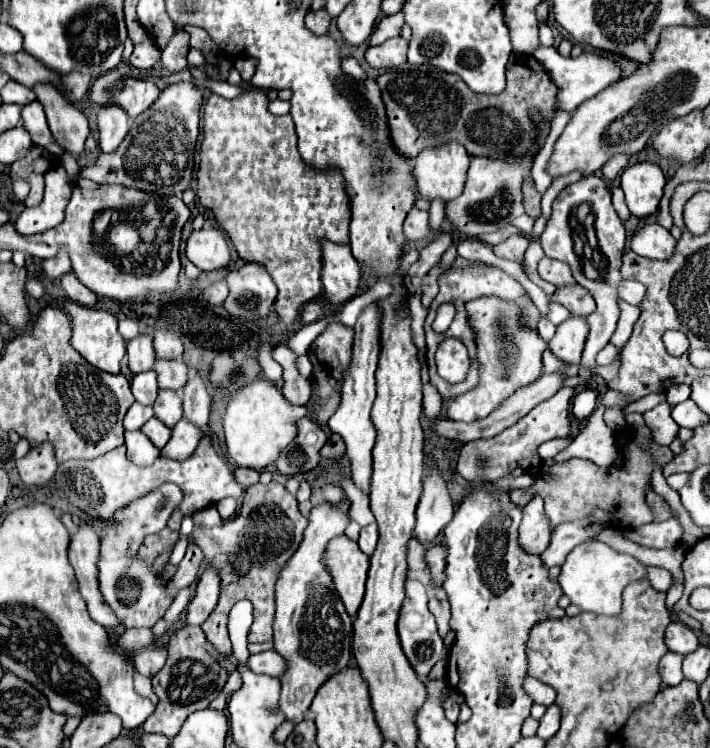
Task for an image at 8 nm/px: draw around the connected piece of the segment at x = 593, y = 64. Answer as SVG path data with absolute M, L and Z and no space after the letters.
M538 45L532 55L536 57L536 61L540 61L540 65L550 73L552 83L556 85L556 105L554 111L566 111L572 113L582 101L594 97L596 93L604 91L606 87L610 87L614 81L620 79L620 69L594 53L582 53L580 57L562 57L554 47L546 47L546 45Z

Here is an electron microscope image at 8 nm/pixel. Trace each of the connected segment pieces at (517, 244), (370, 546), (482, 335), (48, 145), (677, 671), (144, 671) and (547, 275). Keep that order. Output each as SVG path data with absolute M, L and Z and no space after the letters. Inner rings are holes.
M513 235L506 241L502 242L502 245L496 245L492 247L492 251L500 257L512 261L522 260L522 237L519 235Z
M370 523L370 525L362 527L360 539L358 539L360 549L362 549L366 555L372 555L374 549L376 549L376 543L378 543L378 527L376 527L376 523Z
M494 297L468 301L466 311L470 313L470 323L474 325L474 329L478 329L478 361L482 361L480 385L476 385L470 393L464 393L462 397L454 397L454 401L448 401L448 417L452 421L474 423L498 409L516 389L540 377L540 359L542 351L548 345L542 341L538 333L518 333L518 325L514 325L510 309L506 309L502 301L494 301Z
M32 101L30 105L24 105L22 121L24 121L24 127L30 133L34 145L44 147L48 153L52 153L56 157L62 155L62 149L56 145L56 141L54 141L54 137L52 137L52 133L48 129L44 109L42 109L42 105L38 101Z
M666 653L660 661L660 675L662 675L662 681L666 685L678 685L682 679L684 679L684 673L682 673L682 655L678 653Z
M160 645L132 651L134 669L146 677L154 677L166 663L166 657L168 657L168 647L160 647Z
M544 257L540 263L538 263L538 275L556 285L556 287L562 287L562 285L570 285L574 283L574 277L570 273L570 267L562 261L556 261L556 259L550 259L550 257Z

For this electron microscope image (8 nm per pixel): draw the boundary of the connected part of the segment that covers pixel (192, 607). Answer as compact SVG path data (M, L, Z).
M208 565L206 571L200 575L196 595L188 605L186 623L202 625L218 605L218 599L220 599L220 569L216 565Z

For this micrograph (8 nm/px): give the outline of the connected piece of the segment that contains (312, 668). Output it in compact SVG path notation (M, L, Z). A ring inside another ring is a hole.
M344 501L340 505L320 503L310 513L310 523L304 531L304 539L292 559L280 573L276 585L276 619L274 619L274 651L286 661L286 671L280 677L280 711L286 721L300 723L306 709L316 697L318 689L344 667L350 659L352 641L352 621L320 563L322 553L330 539L344 533L348 525L348 507Z

